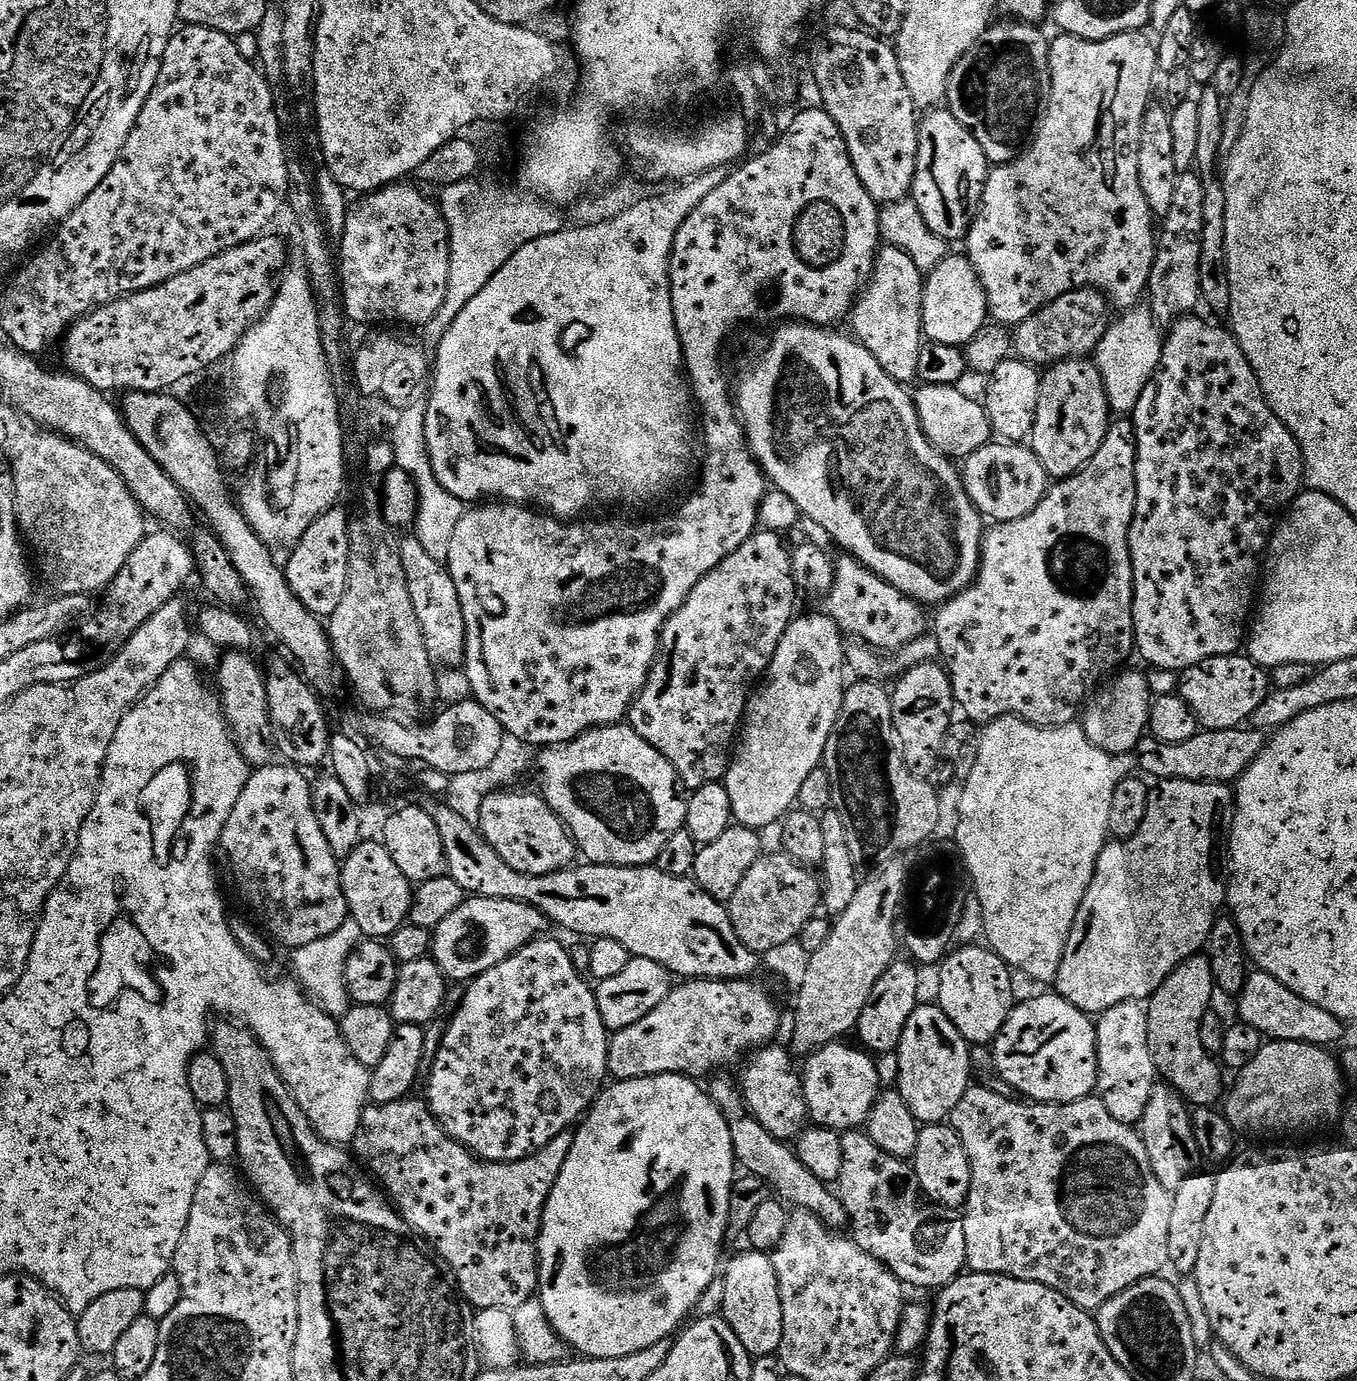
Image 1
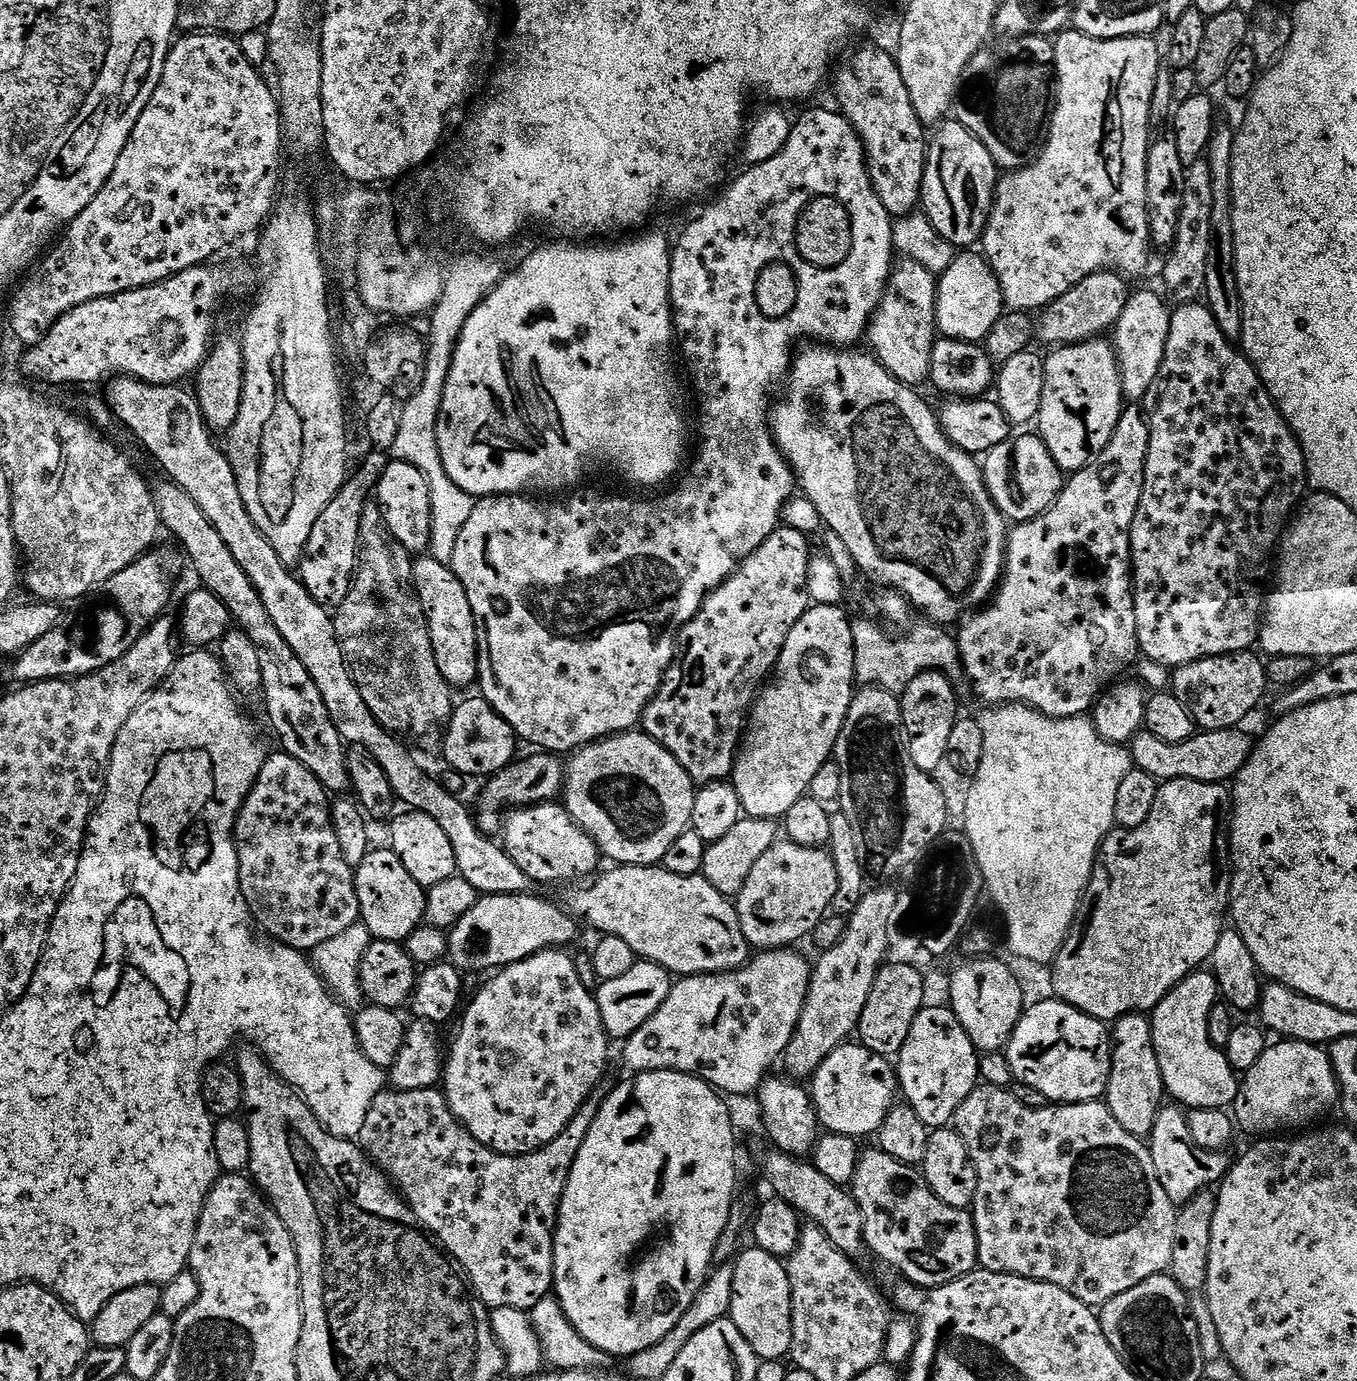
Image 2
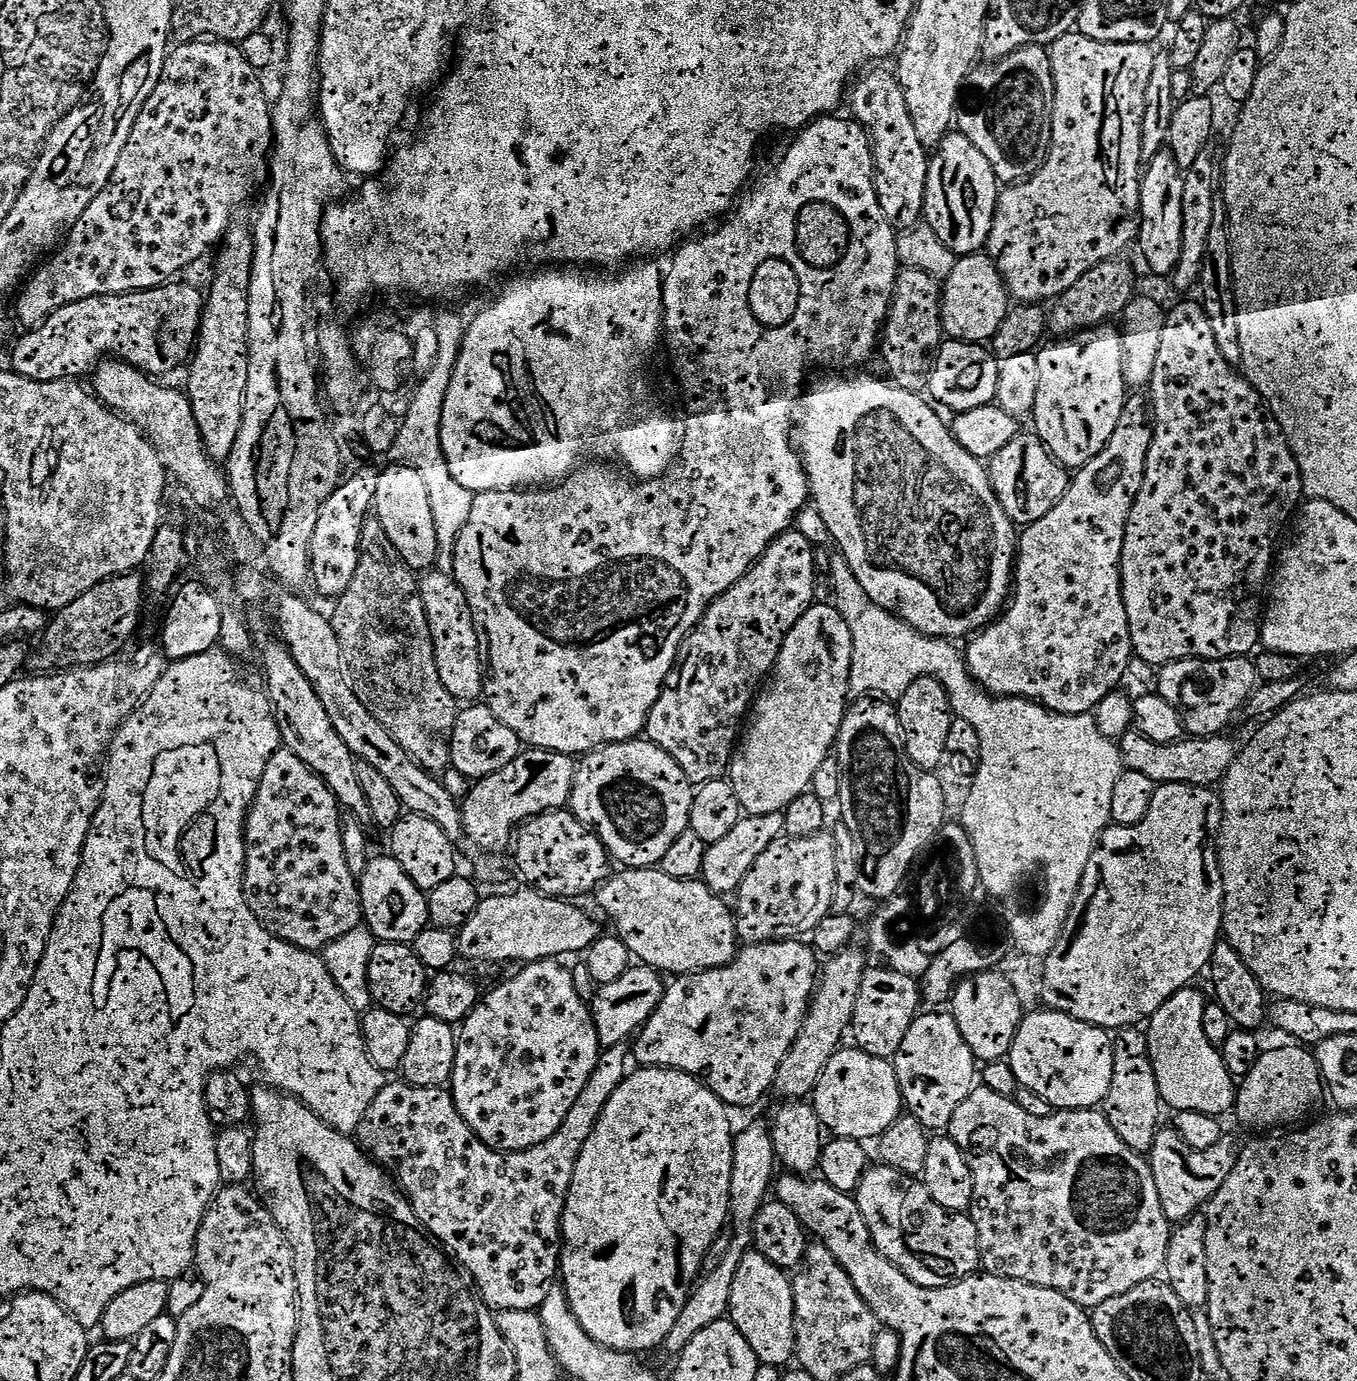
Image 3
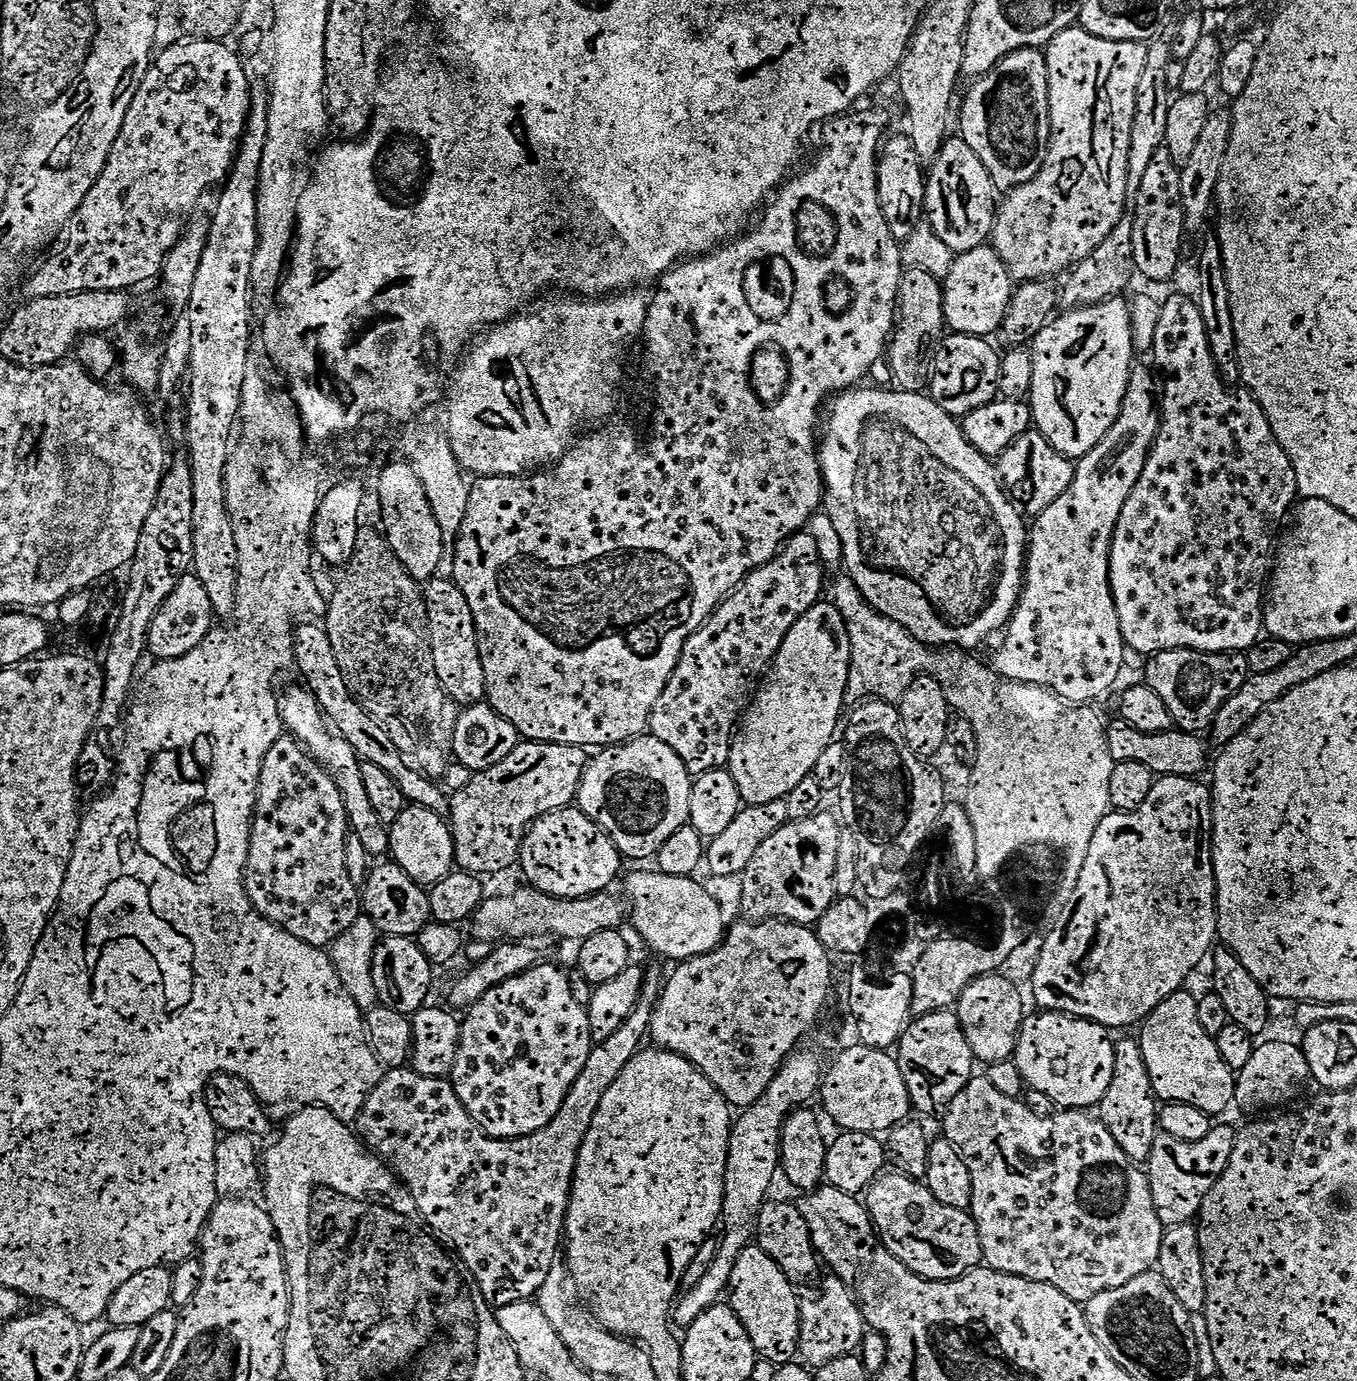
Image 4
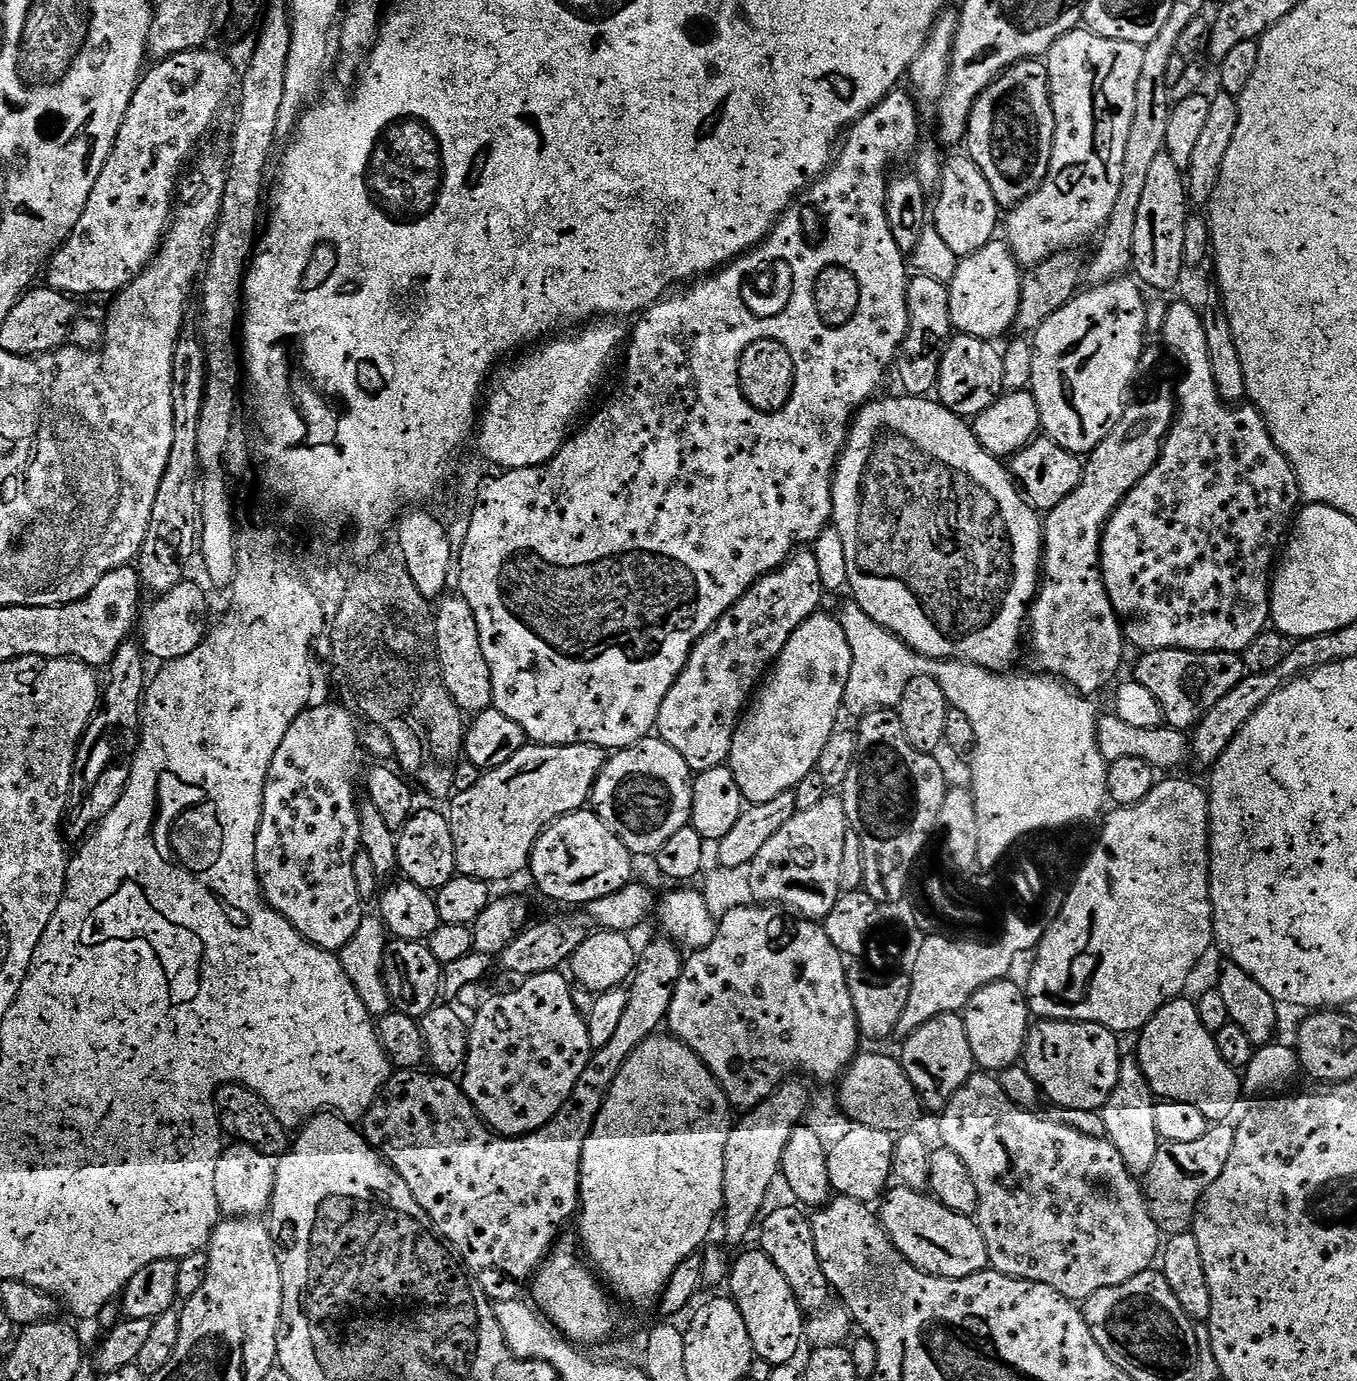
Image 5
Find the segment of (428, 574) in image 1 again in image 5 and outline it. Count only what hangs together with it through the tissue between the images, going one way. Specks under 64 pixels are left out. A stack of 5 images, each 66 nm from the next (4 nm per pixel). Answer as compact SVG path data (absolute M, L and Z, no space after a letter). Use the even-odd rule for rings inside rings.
M445 594L439 597L434 615L436 617L436 653L440 659L440 673L450 698L454 698L461 713L485 712L486 709L493 707L492 679L490 666L482 654L478 622L474 618L474 610L470 610L470 602L466 602L459 594L453 594L453 596Z

